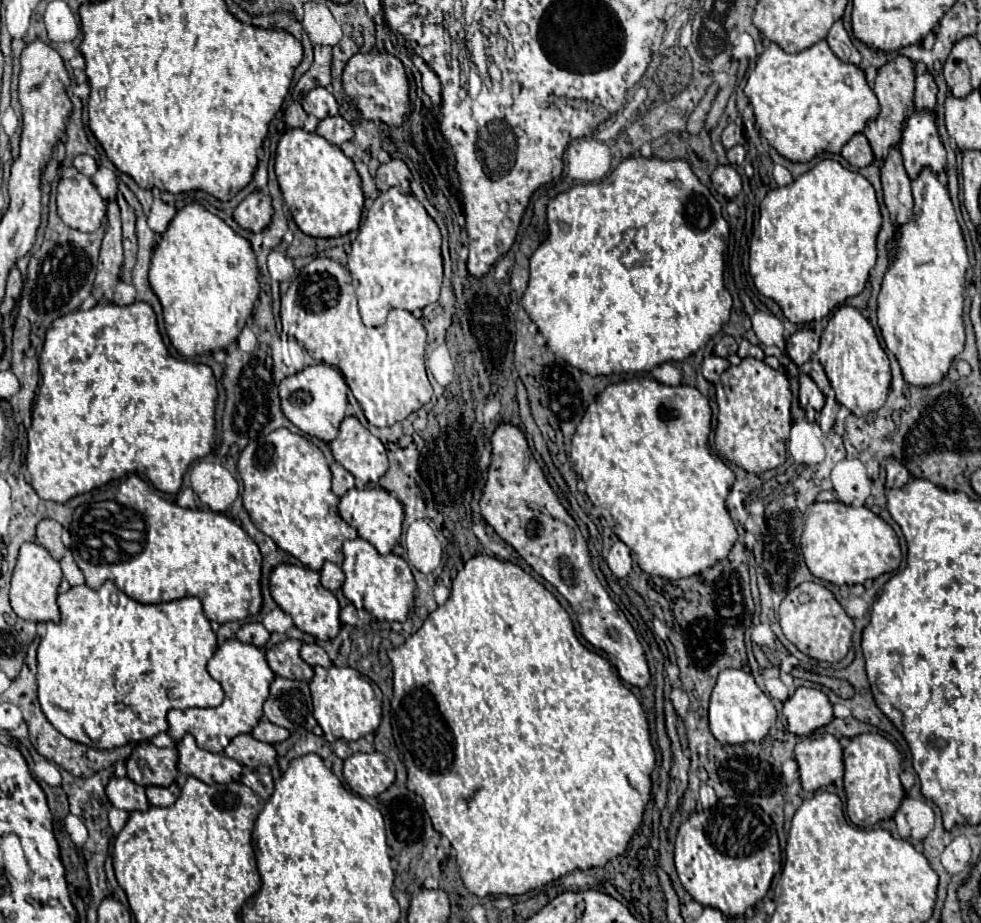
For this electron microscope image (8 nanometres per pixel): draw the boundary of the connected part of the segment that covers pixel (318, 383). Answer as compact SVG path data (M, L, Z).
M318 363L318 365L310 365L304 367L302 371L284 377L278 385L280 391L280 405L282 405L282 413L304 433L308 433L310 437L318 437L326 443L330 443L336 435L338 435L338 427L340 421L346 415L346 381L342 377L342 373L330 365Z

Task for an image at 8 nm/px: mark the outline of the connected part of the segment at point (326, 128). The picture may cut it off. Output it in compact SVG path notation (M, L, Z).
M340 115L322 119L322 121L318 123L316 133L318 133L320 137L324 137L328 143L338 145L338 147L340 147L344 141L350 141L350 139L354 137L352 125L350 125L348 121L344 121Z

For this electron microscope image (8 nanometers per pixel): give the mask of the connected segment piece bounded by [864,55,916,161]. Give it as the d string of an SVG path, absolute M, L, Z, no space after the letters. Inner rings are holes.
M902 55L878 71L874 83L874 95L880 101L880 113L878 119L870 121L864 129L864 135L870 141L876 161L884 161L886 153L890 153L890 149L898 147L902 141L902 125L906 125L906 121L914 115L914 79L916 79L914 65L910 63L908 57Z

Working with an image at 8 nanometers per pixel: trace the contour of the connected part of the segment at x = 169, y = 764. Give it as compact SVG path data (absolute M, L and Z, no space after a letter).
M142 743L132 751L126 769L128 777L142 787L170 787L178 779L178 751L176 747L164 749L154 743Z

